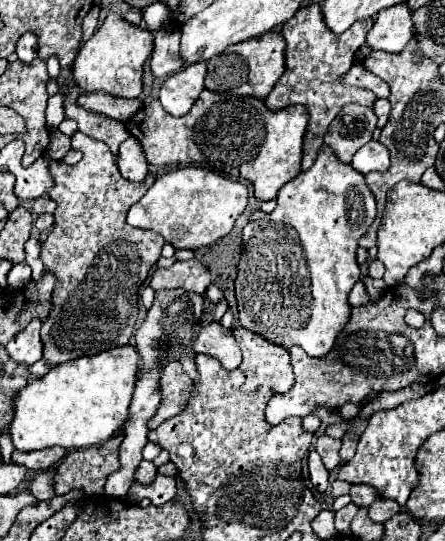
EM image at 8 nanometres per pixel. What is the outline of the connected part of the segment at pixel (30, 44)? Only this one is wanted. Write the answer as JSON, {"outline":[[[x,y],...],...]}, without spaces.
{"outline":[[[25,32],[19,42],[17,42],[17,56],[21,62],[29,64],[35,56],[37,56],[37,36],[31,34],[31,32]]]}

